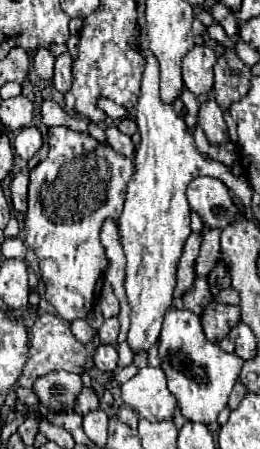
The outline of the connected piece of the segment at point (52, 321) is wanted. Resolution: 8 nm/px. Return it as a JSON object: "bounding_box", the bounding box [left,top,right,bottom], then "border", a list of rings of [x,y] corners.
{"bounding_box":[18,314,86,406],"border":[[[38,314],[36,322],[30,330],[30,356],[28,356],[28,362],[24,364],[22,376],[18,380],[18,400],[22,400],[26,406],[38,404],[38,398],[32,390],[32,384],[38,376],[48,374],[52,370],[68,370],[68,372],[82,374],[84,364],[86,364],[86,346],[74,338],[68,322],[64,322],[56,314]]]}

